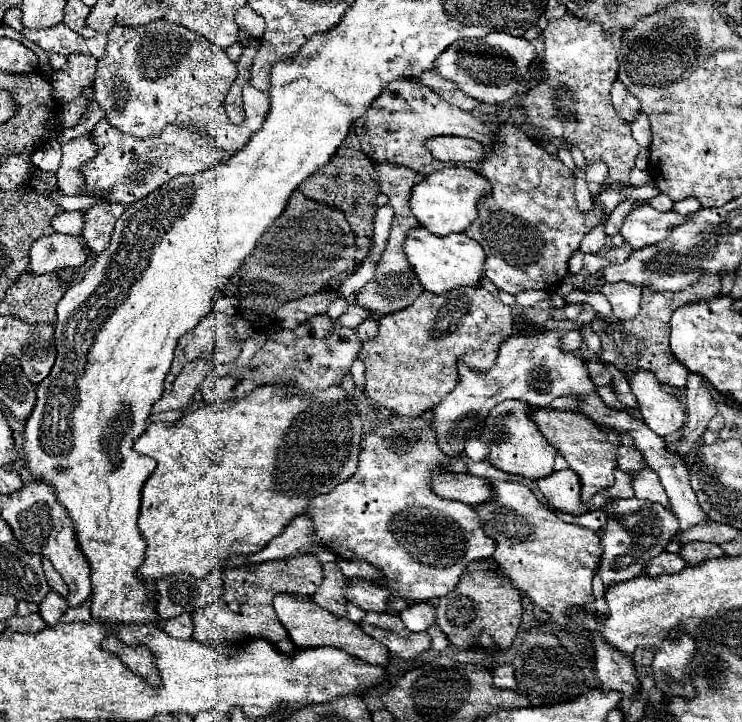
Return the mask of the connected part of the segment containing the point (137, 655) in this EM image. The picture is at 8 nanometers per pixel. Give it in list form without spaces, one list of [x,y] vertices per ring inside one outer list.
[[[106,638],[106,640],[102,642],[102,646],[104,646],[106,650],[110,650],[110,652],[120,654],[122,662],[124,662],[130,670],[134,670],[136,674],[144,676],[150,684],[154,684],[154,686],[160,684],[160,678],[158,678],[158,674],[156,674],[156,666],[152,666],[152,654],[150,654],[146,648],[128,648],[128,646],[120,644],[116,638]]]

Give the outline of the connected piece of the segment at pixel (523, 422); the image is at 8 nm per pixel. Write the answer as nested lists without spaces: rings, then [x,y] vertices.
[[[504,400],[498,406],[494,406],[486,418],[480,440],[484,444],[488,444],[490,452],[488,452],[486,460],[494,468],[536,482],[538,478],[546,478],[554,472],[556,448],[550,446],[548,440],[536,428],[536,424],[530,422],[526,408],[528,408],[528,404],[520,402],[520,400]]]

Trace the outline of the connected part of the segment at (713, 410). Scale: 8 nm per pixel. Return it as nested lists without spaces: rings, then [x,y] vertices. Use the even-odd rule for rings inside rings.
[[[698,374],[688,376],[686,384],[686,408],[688,408],[688,422],[682,434],[682,448],[680,456],[686,456],[692,448],[692,444],[702,436],[706,430],[706,424],[710,422],[712,416],[718,414],[718,402],[714,400],[714,390],[712,386]]]

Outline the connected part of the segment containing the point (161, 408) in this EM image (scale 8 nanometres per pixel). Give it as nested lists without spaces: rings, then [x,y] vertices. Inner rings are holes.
[[[194,360],[182,368],[182,372],[176,376],[172,392],[164,392],[164,396],[152,406],[152,412],[168,412],[168,410],[180,410],[182,414],[188,412],[188,406],[194,402],[194,392],[198,384],[204,380],[204,376],[212,370],[216,362],[206,360]]]

